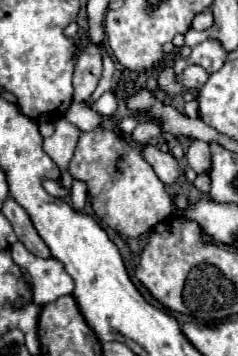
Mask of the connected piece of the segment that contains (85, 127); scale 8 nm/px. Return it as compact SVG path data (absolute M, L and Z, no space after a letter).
M74 102L74 104L68 108L66 118L68 118L72 124L76 124L82 132L90 132L92 126L102 126L102 122L104 122L104 116L98 114L98 112L94 112L92 108L88 108L84 102L82 102L82 104L80 104L80 102Z

